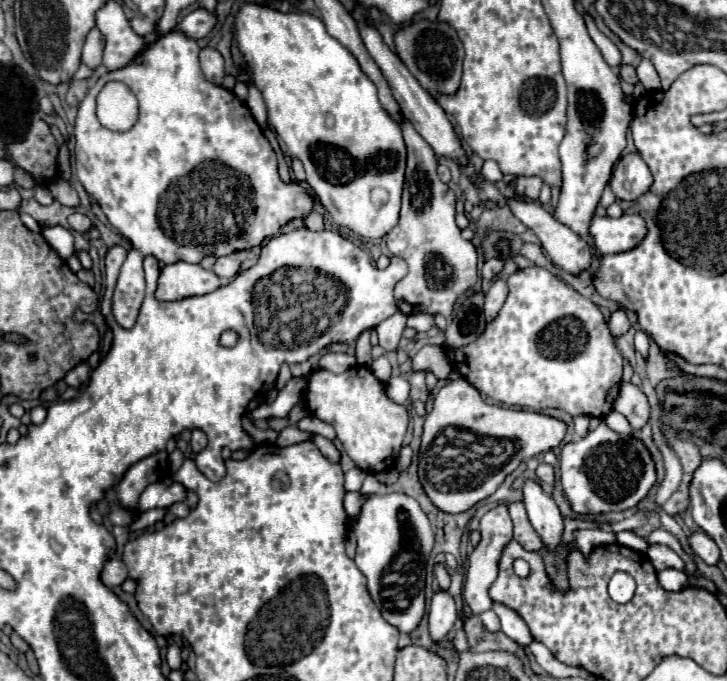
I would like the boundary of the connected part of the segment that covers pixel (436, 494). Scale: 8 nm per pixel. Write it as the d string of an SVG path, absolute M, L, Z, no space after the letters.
M464 378L450 380L434 398L432 412L424 418L424 434L420 446L420 462L418 462L418 476L424 492L432 500L432 504L446 512L446 514L460 514L478 504L480 500L494 494L494 490L502 484L502 480L520 466L520 462L548 452L556 448L566 436L566 422L554 416L528 412L528 410L514 410L498 404L488 404L480 392Z

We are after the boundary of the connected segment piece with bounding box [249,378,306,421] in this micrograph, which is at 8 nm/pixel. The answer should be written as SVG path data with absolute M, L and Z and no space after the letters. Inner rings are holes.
M292 378L286 388L278 394L278 398L271 404L263 403L249 413L252 420L268 419L269 417L284 418L296 402L302 400L306 390L304 378Z

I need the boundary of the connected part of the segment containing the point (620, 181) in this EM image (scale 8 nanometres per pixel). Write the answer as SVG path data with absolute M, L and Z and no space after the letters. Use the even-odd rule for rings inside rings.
M634 152L634 154L624 154L618 160L612 172L610 186L616 198L626 202L636 202L640 196L644 196L650 190L652 182L654 178L648 164L642 160L638 152Z

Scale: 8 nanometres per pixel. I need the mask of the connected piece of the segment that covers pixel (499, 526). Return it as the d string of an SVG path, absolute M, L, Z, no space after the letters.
M500 504L500 506L492 508L492 510L488 510L480 518L480 534L482 534L482 540L480 540L480 544L474 548L474 552L468 558L468 570L466 570L466 582L464 582L464 602L470 606L472 614L486 612L494 604L492 598L488 596L488 588L496 580L500 552L512 540L512 520L510 520L510 514L508 514L508 506Z

